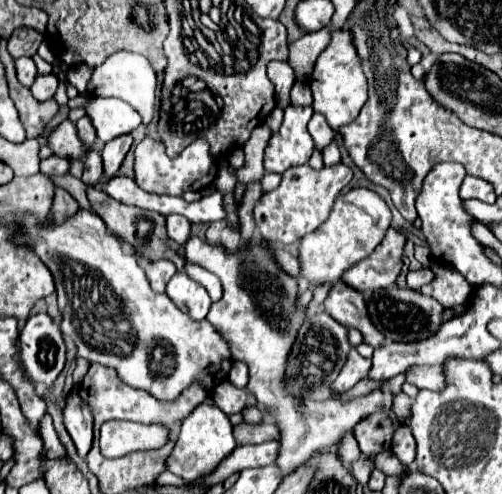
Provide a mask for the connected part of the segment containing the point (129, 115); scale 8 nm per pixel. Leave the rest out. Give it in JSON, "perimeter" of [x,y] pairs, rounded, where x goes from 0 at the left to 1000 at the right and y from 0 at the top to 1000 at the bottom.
{"perimeter":[[[155,192],[137,202],[135,217],[139,223],[155,217],[171,221],[171,237],[183,245],[195,285],[203,289],[215,289],[235,273],[259,269],[283,249],[279,233],[255,209],[227,196]]]}

